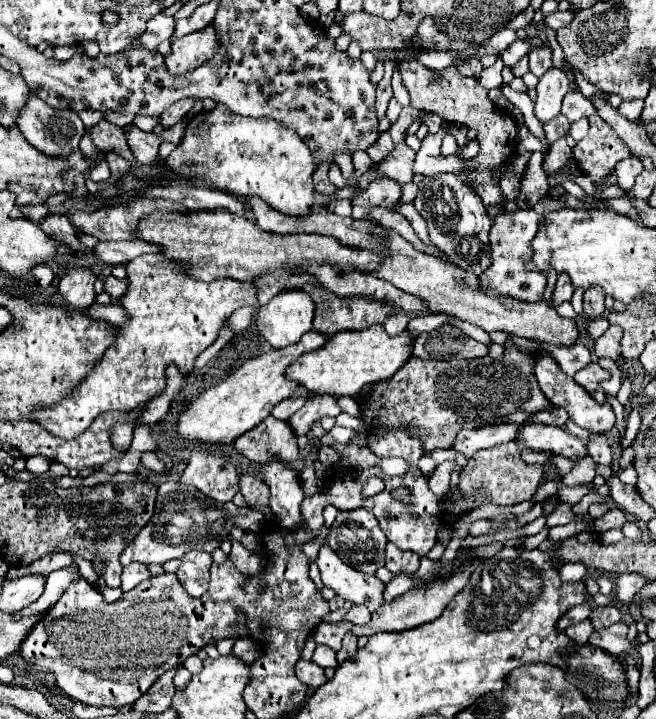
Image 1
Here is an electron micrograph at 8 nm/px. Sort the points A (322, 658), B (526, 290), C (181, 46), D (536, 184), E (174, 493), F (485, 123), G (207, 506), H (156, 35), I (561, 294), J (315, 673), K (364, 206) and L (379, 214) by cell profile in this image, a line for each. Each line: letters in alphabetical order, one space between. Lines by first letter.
A
B
C
D
E G
F
H
I
J
K
L

